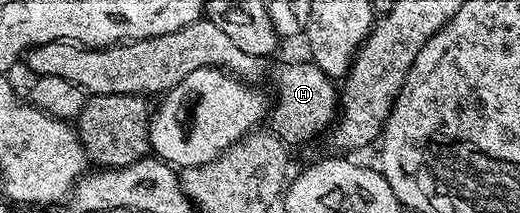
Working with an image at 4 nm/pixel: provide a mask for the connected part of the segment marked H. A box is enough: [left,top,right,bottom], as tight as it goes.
[272,61,340,142]

